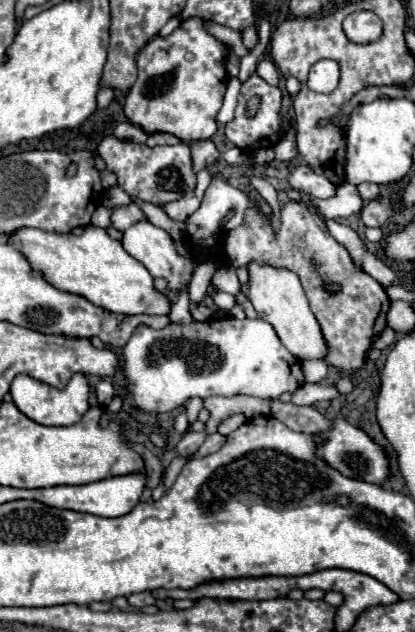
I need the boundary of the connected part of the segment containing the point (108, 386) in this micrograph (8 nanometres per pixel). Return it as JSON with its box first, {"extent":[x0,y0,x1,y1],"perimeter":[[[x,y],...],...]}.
{"extent":[96,381,114,407],"perimeter":[[[100,381],[100,383],[96,385],[96,395],[98,395],[98,403],[100,403],[102,407],[106,407],[106,405],[110,403],[110,399],[114,397],[114,387],[112,387],[112,383]]]}

